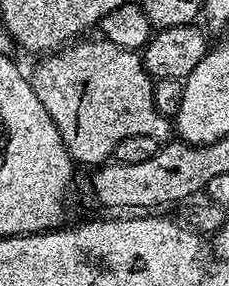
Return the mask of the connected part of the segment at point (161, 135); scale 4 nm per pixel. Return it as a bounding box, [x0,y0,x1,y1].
[31,38,175,166]

